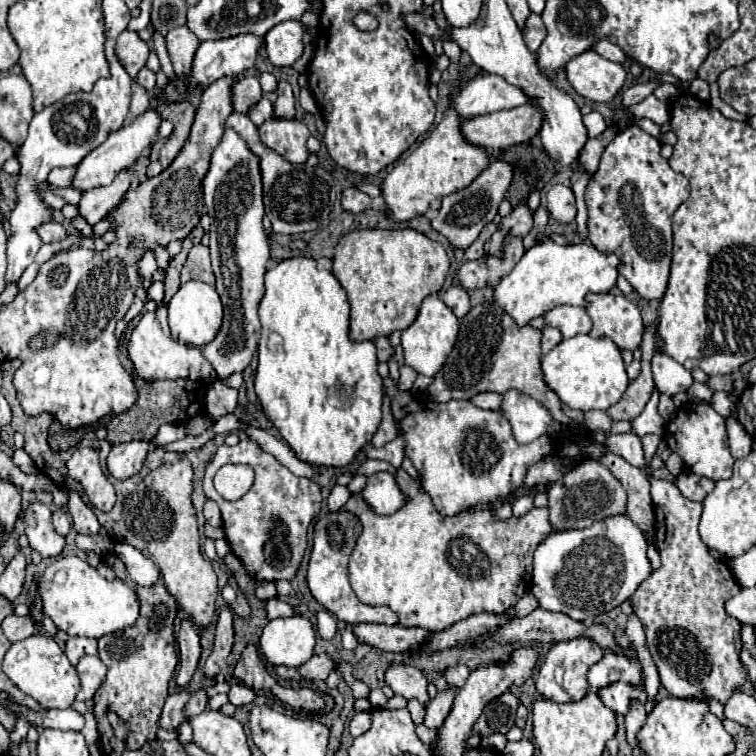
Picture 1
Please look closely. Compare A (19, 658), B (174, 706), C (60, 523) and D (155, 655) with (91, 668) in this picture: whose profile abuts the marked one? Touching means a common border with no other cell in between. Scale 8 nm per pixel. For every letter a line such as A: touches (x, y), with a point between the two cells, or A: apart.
A: touches (79, 681)
B: apart
C: apart
D: touches (105, 674)

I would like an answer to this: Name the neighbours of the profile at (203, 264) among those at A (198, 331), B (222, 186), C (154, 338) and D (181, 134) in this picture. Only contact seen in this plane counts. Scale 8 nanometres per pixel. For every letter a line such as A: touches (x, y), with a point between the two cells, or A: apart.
A: touches (198, 279)
B: touches (211, 265)
C: apart
D: apart

